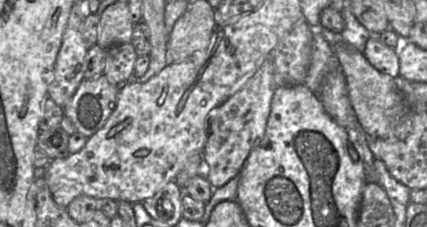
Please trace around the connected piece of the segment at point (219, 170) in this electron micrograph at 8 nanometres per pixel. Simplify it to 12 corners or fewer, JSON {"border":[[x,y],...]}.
{"border":[[270,56],[205,119],[213,188],[260,144],[275,92]]}

